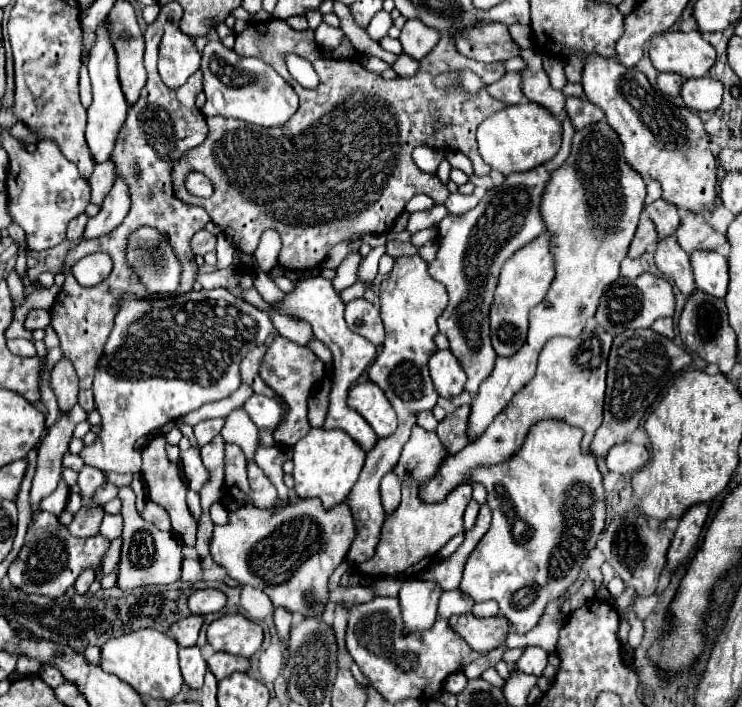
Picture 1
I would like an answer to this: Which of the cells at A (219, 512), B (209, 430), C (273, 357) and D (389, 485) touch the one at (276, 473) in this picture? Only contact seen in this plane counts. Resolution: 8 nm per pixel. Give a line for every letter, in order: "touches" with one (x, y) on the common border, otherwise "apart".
A: apart
B: apart
C: touches (283, 445)
D: apart

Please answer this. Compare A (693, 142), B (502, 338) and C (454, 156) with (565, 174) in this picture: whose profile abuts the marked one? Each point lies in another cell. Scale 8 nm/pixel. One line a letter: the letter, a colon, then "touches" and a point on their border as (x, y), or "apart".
A: touches (622, 149)
B: touches (540, 301)
C: apart

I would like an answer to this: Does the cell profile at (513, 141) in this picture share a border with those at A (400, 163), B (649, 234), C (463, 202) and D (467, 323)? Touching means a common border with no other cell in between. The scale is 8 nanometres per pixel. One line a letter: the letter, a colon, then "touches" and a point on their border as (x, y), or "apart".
A: touches (477, 139)
B: apart
C: apart
D: touches (546, 161)

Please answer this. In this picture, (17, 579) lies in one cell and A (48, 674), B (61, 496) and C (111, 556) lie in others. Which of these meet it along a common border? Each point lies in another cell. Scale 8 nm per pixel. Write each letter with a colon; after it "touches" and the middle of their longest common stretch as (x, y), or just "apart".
A: apart
B: touches (50, 512)
C: touches (102, 555)

